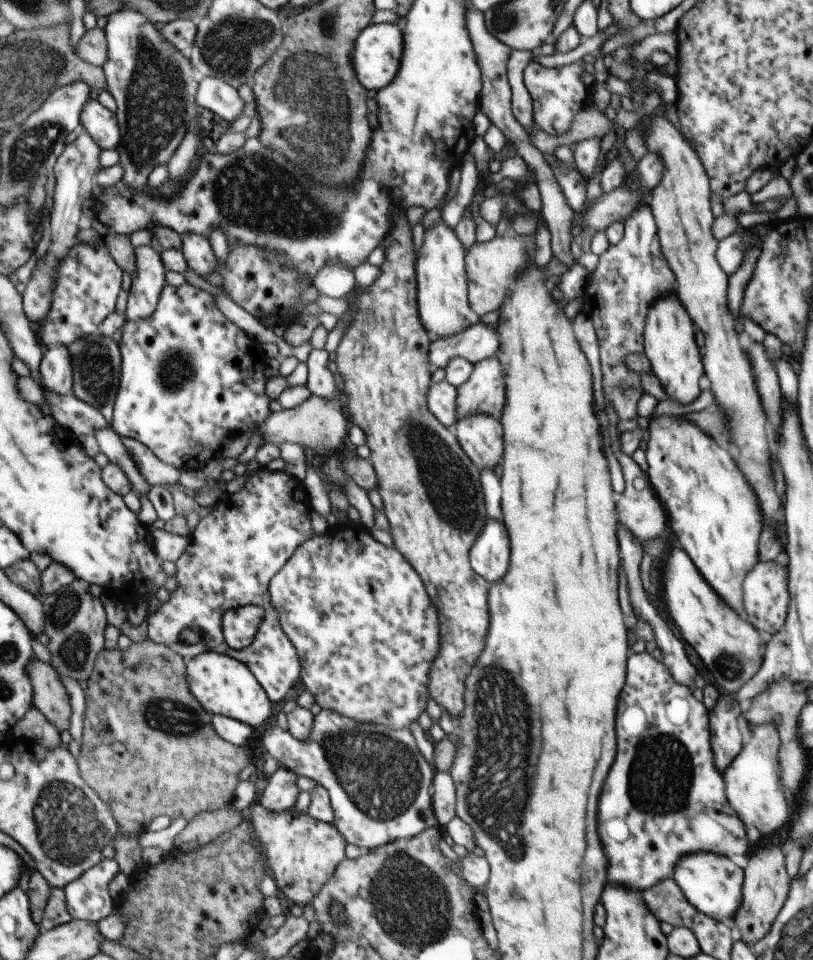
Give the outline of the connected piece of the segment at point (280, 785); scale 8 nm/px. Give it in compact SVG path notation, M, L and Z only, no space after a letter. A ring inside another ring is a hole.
M280 767L276 772L261 782L256 802L266 810L284 812L294 809L300 788L296 784L298 776L292 770Z

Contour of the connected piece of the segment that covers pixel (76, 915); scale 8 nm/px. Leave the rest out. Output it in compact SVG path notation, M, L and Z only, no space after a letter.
M104 858L82 877L64 888L68 912L74 919L98 922L116 907L110 896L108 884L120 872L116 858Z

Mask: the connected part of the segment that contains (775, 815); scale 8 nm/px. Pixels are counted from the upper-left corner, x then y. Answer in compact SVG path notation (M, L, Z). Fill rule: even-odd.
M764 722L764 724L749 724L750 738L740 750L740 754L734 758L730 768L726 768L723 774L726 786L726 798L736 810L736 818L744 824L744 832L748 836L748 842L755 847L758 840L764 840L766 834L780 830L790 814L790 806L786 800L786 794L782 790L780 782L780 764L778 764L778 748L780 748L780 736L776 730L776 724Z

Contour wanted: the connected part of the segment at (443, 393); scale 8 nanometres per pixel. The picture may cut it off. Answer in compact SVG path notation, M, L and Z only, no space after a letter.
M446 379L432 383L427 394L427 405L430 412L440 424L453 428L456 420L457 388Z

